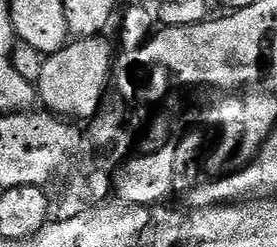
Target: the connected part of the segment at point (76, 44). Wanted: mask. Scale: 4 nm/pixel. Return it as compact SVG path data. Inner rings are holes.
M100 35L68 40L62 49L44 60L37 82L37 96L50 113L60 119L91 119L99 112L103 80L111 73L111 45L105 38L106 36Z

